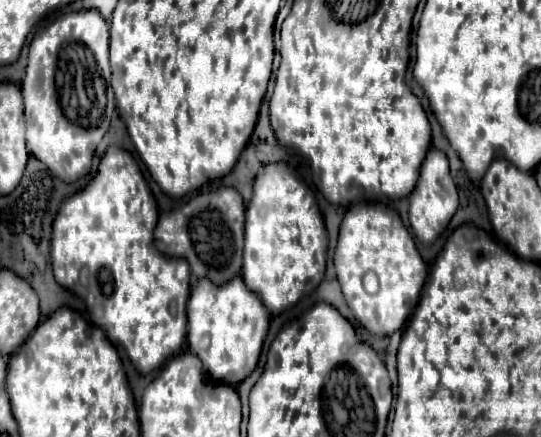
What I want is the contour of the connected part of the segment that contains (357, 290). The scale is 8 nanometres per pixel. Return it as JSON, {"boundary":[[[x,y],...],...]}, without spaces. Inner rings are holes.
{"boundary":[[[357,203],[349,207],[341,221],[335,269],[355,319],[375,335],[389,335],[405,325],[419,301],[427,277],[425,261],[421,259],[411,233],[403,225],[399,213],[385,203]],[[367,271],[377,275],[379,289],[375,293],[365,291],[363,277]]]}

